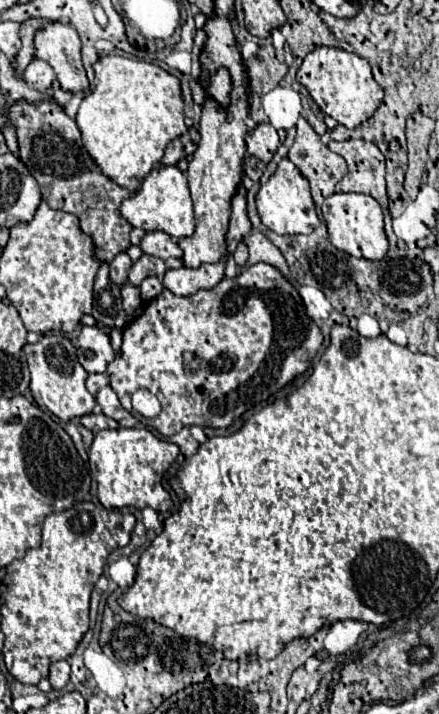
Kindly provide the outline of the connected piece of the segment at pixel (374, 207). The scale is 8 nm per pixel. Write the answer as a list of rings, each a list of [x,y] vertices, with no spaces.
[[[334,193],[324,199],[322,205],[322,217],[328,227],[330,243],[344,251],[350,253],[352,257],[364,257],[364,259],[384,259],[388,251],[388,239],[384,233],[384,217],[382,209],[376,199],[364,193]]]

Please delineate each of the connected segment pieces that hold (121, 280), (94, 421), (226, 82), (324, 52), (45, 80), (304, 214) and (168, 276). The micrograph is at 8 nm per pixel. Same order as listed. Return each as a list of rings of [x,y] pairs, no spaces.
[[[118,253],[110,263],[110,279],[112,279],[112,283],[122,287],[126,283],[126,275],[128,275],[130,267],[132,267],[132,261],[128,259],[128,255]]]
[[[100,411],[90,413],[90,415],[84,415],[84,417],[80,419],[80,423],[82,423],[86,429],[90,429],[92,433],[98,433],[98,431],[102,431],[102,429],[118,429],[118,427],[120,427],[114,419],[106,417],[106,415],[100,413]]]
[[[218,69],[208,77],[208,97],[212,97],[220,109],[226,109],[230,105],[230,93],[232,93],[232,79],[228,69]]]
[[[318,47],[318,49],[310,51],[304,57],[304,61],[296,73],[296,79],[300,85],[304,85],[308,89],[312,99],[318,103],[318,107],[326,115],[330,115],[338,123],[346,125],[348,129],[354,129],[360,123],[364,123],[366,119],[370,119],[384,97],[382,87],[372,77],[368,61],[358,57],[356,53],[348,53],[344,49]]]
[[[34,59],[24,71],[24,81],[28,83],[28,87],[44,93],[46,89],[50,89],[50,85],[54,81],[54,71],[46,61]]]
[[[288,157],[280,161],[274,175],[260,187],[258,197],[256,197],[256,205],[258,205],[258,215],[260,215],[262,223],[278,235],[312,233],[320,223],[312,195],[310,195],[308,179],[298,171],[298,167]]]
[[[226,257],[216,265],[202,265],[198,269],[190,269],[190,267],[170,269],[164,273],[162,285],[170,289],[174,295],[182,295],[182,297],[194,295],[198,289],[212,289],[224,277],[224,263]]]

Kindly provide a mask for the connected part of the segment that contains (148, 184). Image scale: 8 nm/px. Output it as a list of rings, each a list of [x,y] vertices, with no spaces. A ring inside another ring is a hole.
[[[158,165],[154,167],[142,181],[140,189],[122,201],[120,213],[132,227],[140,227],[144,231],[164,231],[174,239],[190,237],[194,233],[194,213],[192,199],[186,175],[176,165]]]

